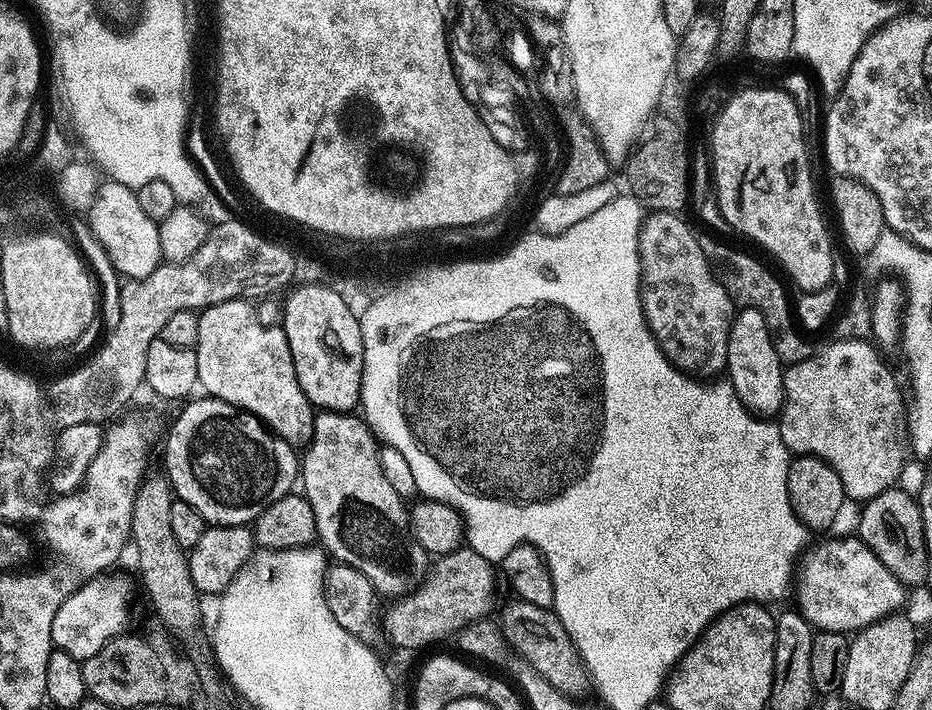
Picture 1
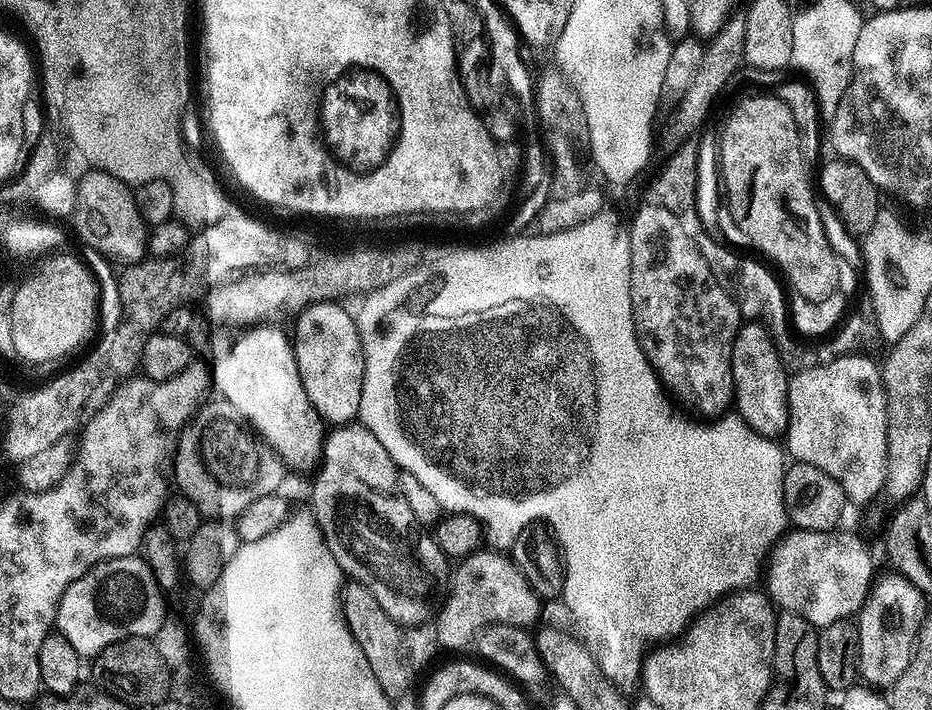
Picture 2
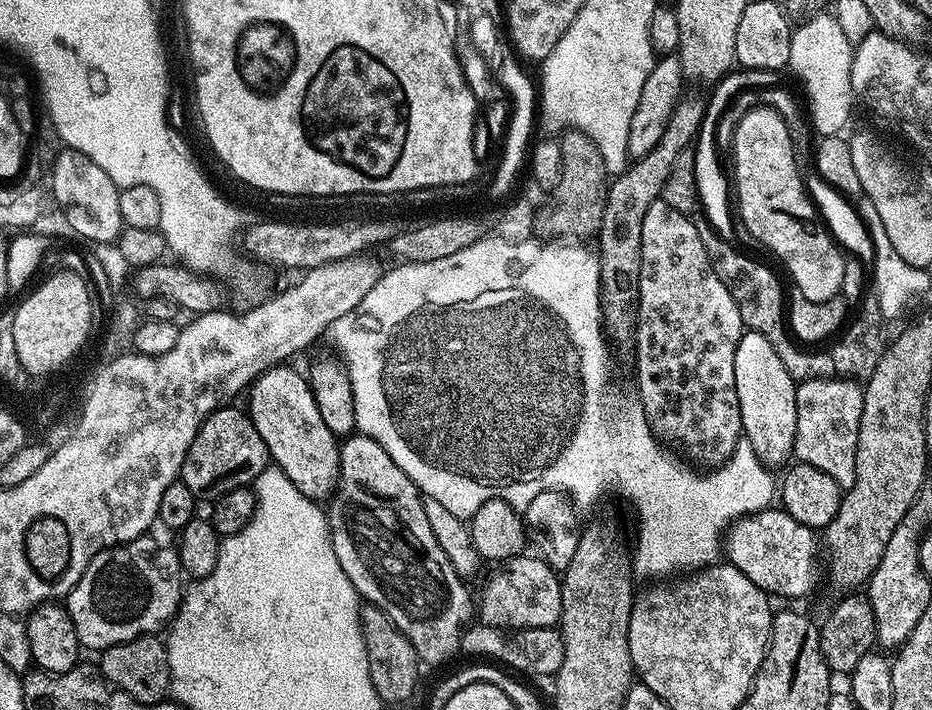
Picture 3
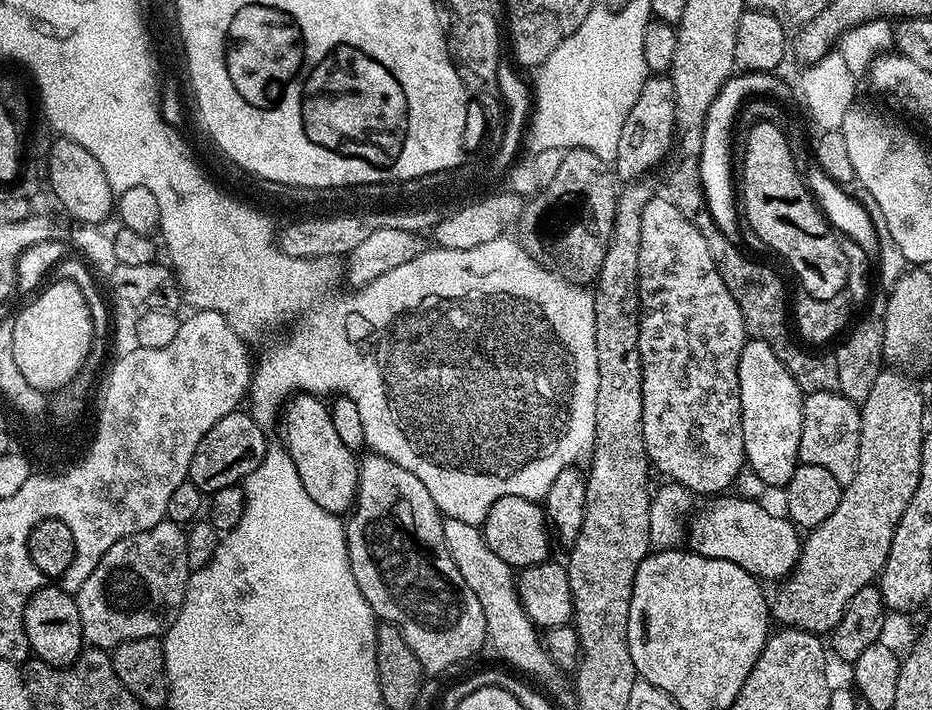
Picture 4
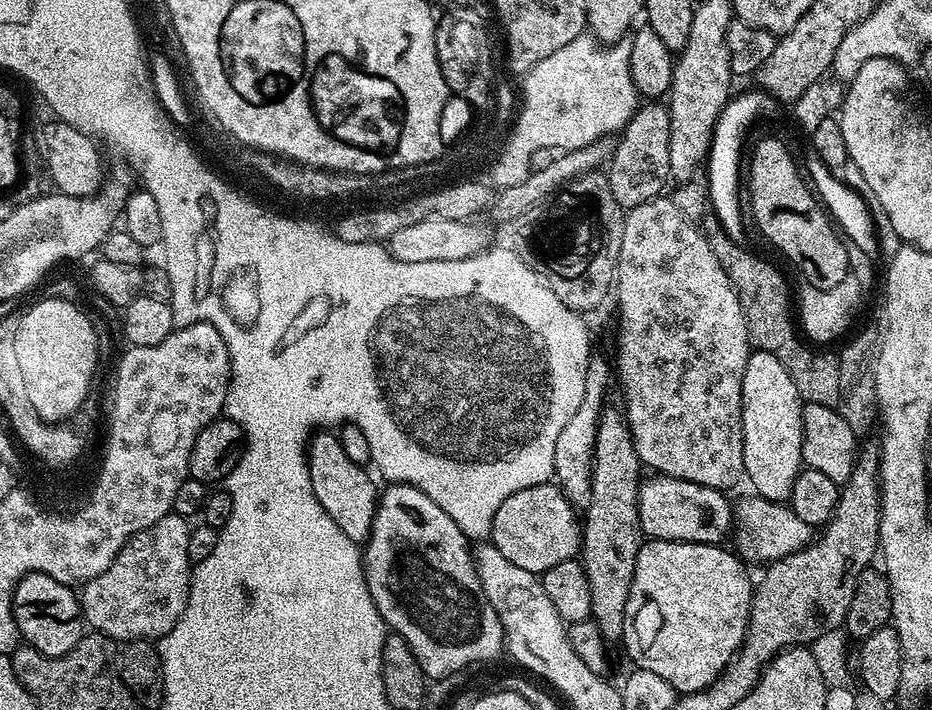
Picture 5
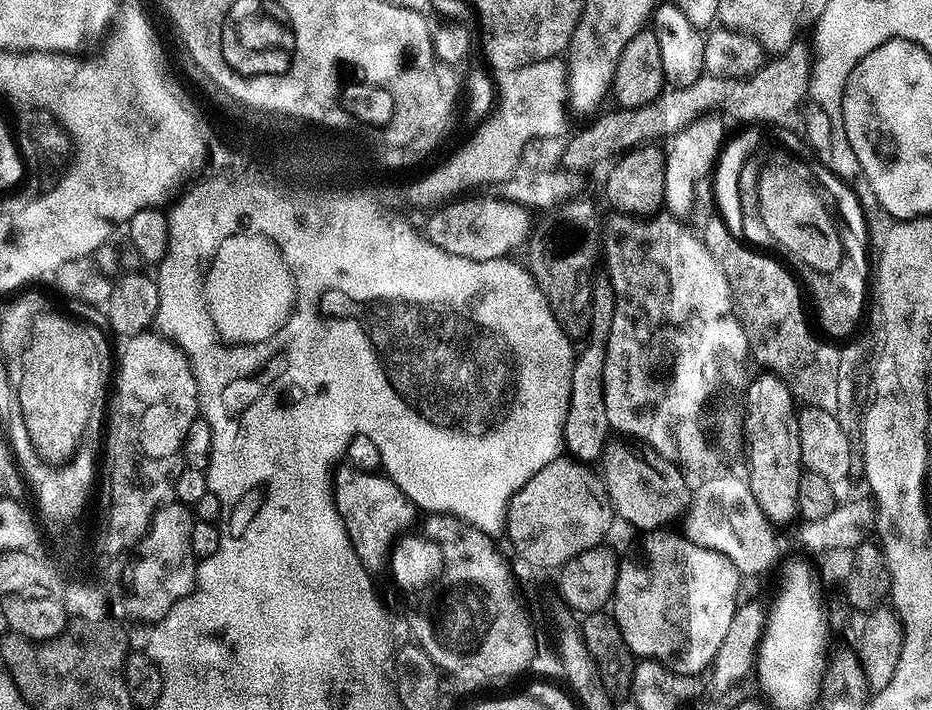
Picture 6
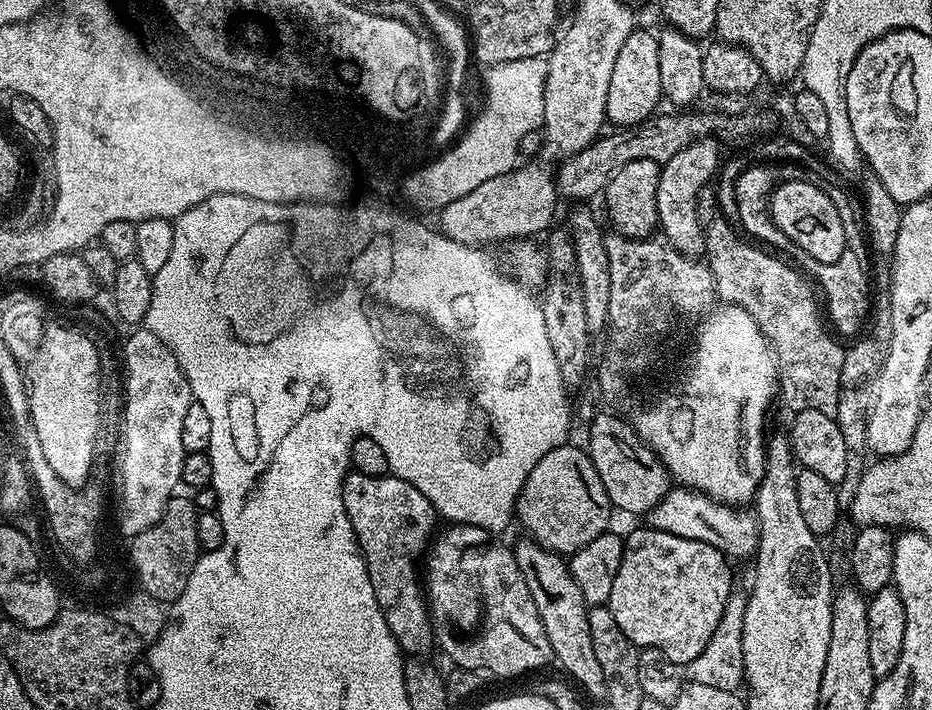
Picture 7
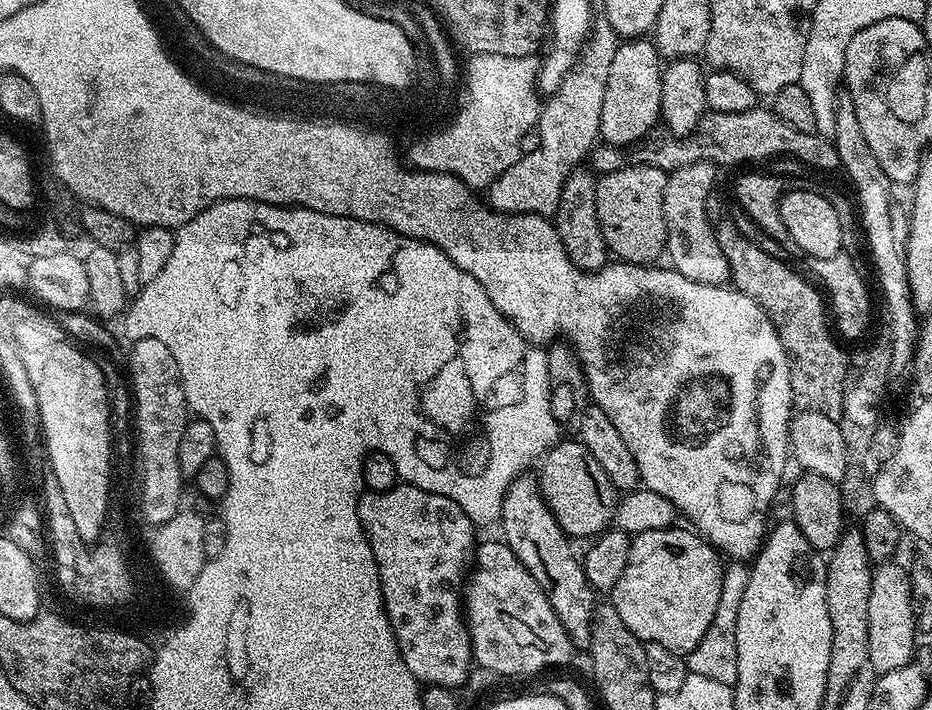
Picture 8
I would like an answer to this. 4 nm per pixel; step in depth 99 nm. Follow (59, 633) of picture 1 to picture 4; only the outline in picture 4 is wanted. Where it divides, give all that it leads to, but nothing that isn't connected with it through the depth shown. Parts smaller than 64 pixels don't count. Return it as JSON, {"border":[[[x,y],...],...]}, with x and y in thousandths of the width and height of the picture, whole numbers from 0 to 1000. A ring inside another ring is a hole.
{"border":[[[174,731],[161,746],[135,755],[109,783],[105,797],[82,832],[82,852],[88,876],[89,896],[98,911],[119,915],[133,903],[144,899],[172,896],[179,890],[191,868],[198,842],[198,828],[206,803],[200,786],[198,745],[180,731]]]}

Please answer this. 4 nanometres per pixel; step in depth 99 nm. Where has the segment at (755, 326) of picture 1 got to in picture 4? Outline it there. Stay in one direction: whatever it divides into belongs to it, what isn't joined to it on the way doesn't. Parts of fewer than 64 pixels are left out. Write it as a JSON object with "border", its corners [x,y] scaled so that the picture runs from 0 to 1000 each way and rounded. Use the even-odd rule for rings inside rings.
{"border":[[[804,477],[796,493],[796,504],[792,510],[792,532],[794,534],[794,565],[796,566],[796,611],[798,613],[798,646],[802,658],[825,689],[840,689],[852,668],[858,645],[858,618],[861,617],[861,572],[864,554],[858,551],[856,538],[839,515],[835,499],[822,487],[822,482]]]}

